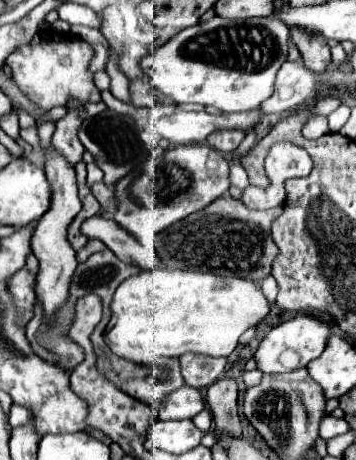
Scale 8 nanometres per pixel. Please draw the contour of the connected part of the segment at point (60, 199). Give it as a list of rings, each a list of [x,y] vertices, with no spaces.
[[[49,146],[45,150],[45,174],[47,180],[51,184],[51,206],[47,210],[47,214],[43,214],[43,218],[37,224],[37,230],[31,238],[31,248],[33,254],[37,256],[41,270],[39,270],[39,278],[37,278],[37,294],[41,298],[43,304],[43,326],[47,322],[47,318],[57,310],[57,306],[61,306],[67,300],[67,292],[69,292],[69,280],[71,274],[75,272],[77,260],[75,260],[75,250],[71,248],[69,240],[67,240],[67,230],[73,222],[73,218],[79,214],[81,210],[81,200],[77,196],[77,184],[75,184],[75,170],[67,166],[67,162],[53,152],[53,148]]]

